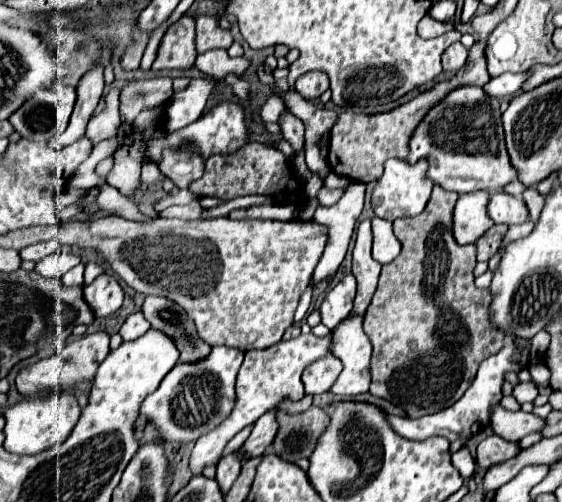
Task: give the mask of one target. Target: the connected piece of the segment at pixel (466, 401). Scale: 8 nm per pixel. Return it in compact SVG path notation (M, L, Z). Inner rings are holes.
M507 343L499 353L487 357L481 365L479 365L479 371L473 379L473 383L469 385L469 389L465 391L465 395L451 407L439 411L439 413L433 413L433 415L425 415L421 419L409 419L409 417L395 417L395 415L387 415L391 427L401 435L401 437L407 437L407 439L427 439L427 437L433 437L433 435L441 435L449 441L455 441L457 437L463 437L463 435L475 435L479 431L483 431L487 425L489 425L489 409L491 405L497 405L501 401L501 385L505 381L505 373L507 371L519 371L519 365L513 363L513 353L517 351L517 345L515 343Z

